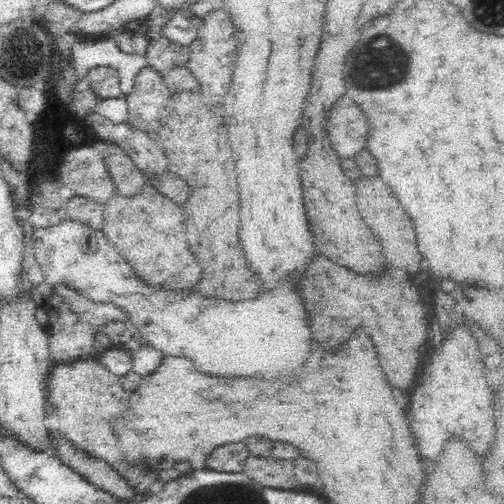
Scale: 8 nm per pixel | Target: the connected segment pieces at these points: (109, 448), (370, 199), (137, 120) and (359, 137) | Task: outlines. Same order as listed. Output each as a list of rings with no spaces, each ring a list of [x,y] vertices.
[[[97,358],[58,363],[49,367],[47,375],[47,403],[54,407],[54,414],[58,418],[57,432],[72,441],[74,446],[82,450],[88,450],[90,455],[98,456],[106,462],[110,462],[114,469],[120,470],[120,475],[130,481],[138,489],[139,495],[147,492],[152,484],[158,480],[158,471],[150,472],[146,468],[138,466],[124,466],[124,456],[120,450],[120,444],[116,442],[116,436],[110,428],[110,418],[114,414],[124,412],[128,404],[128,392],[124,390],[119,377],[112,374],[106,366]]]
[[[360,178],[356,185],[357,208],[364,221],[371,227],[374,236],[378,237],[386,263],[406,272],[418,272],[422,255],[418,252],[416,231],[411,218],[393,197],[391,188],[380,178]]]
[[[146,65],[135,76],[130,94],[126,95],[129,106],[128,123],[136,129],[153,130],[156,122],[166,120],[168,102],[172,91],[163,80],[164,73]]]
[[[346,94],[332,104],[324,133],[341,159],[349,159],[364,148],[368,139],[369,119],[356,101]]]

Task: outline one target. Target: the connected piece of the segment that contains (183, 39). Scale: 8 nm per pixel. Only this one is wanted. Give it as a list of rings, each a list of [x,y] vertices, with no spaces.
[[[180,8],[170,21],[162,26],[160,36],[181,45],[189,45],[197,37],[202,22],[203,20],[192,14],[188,8]]]

